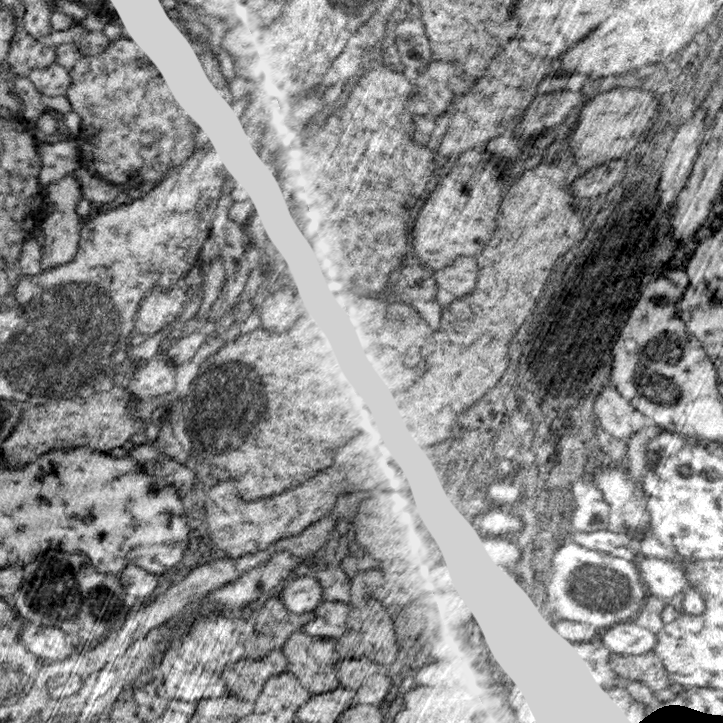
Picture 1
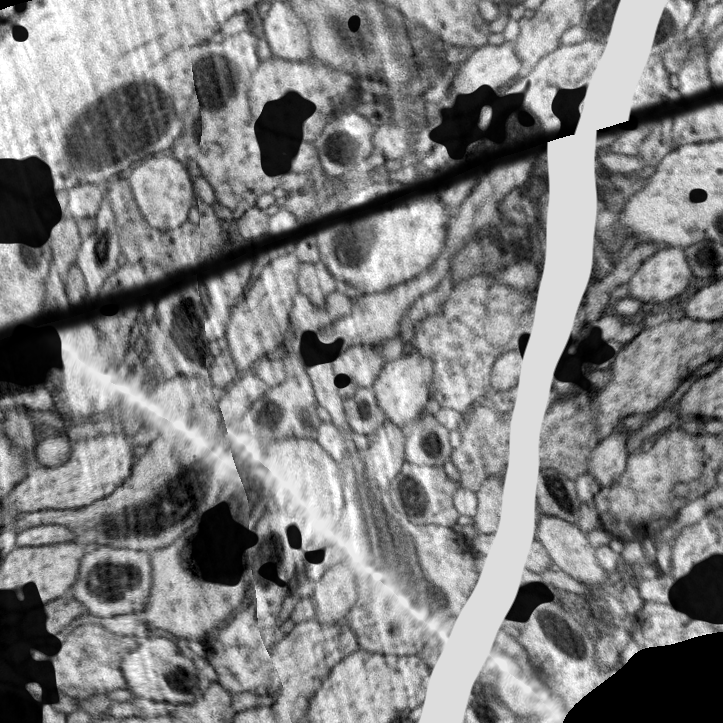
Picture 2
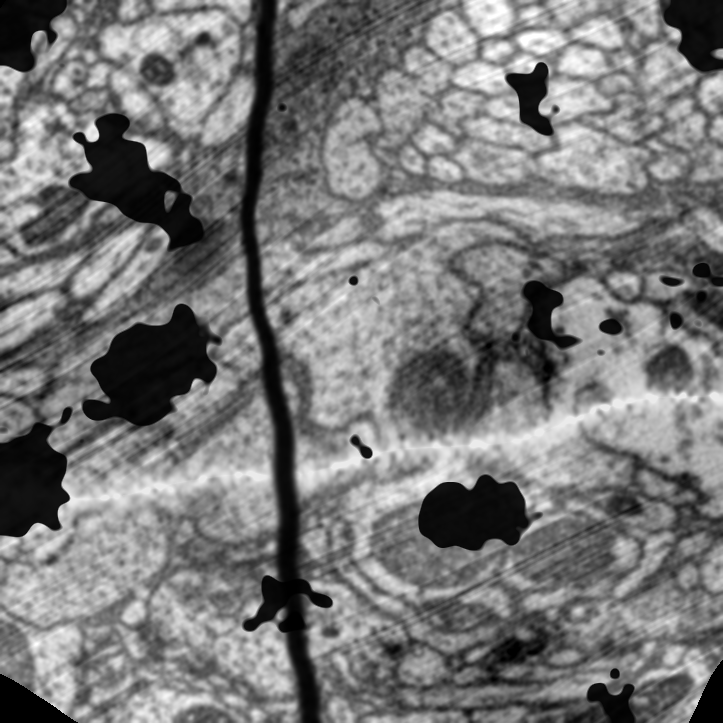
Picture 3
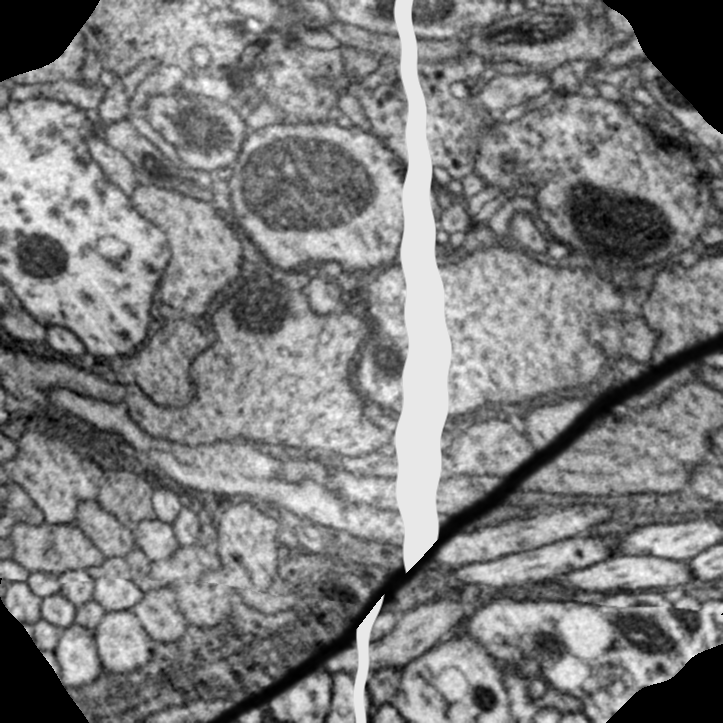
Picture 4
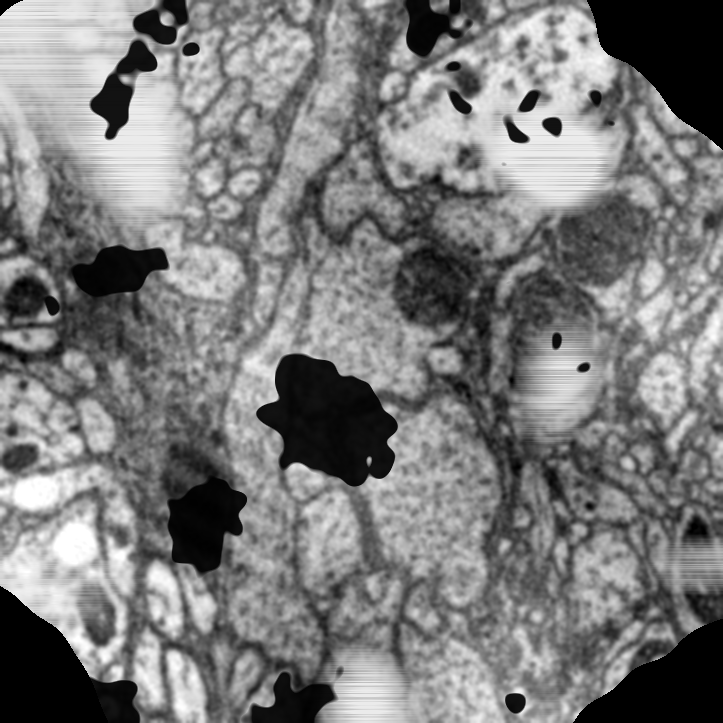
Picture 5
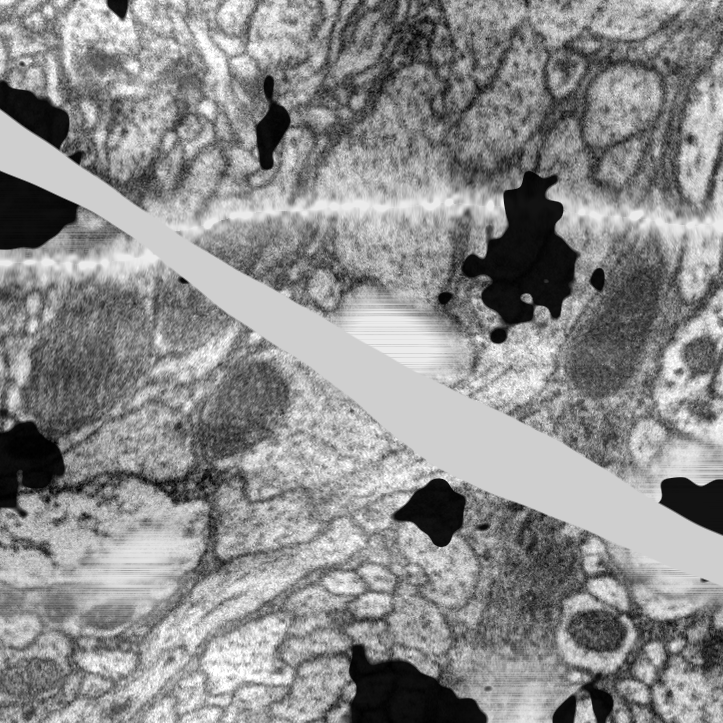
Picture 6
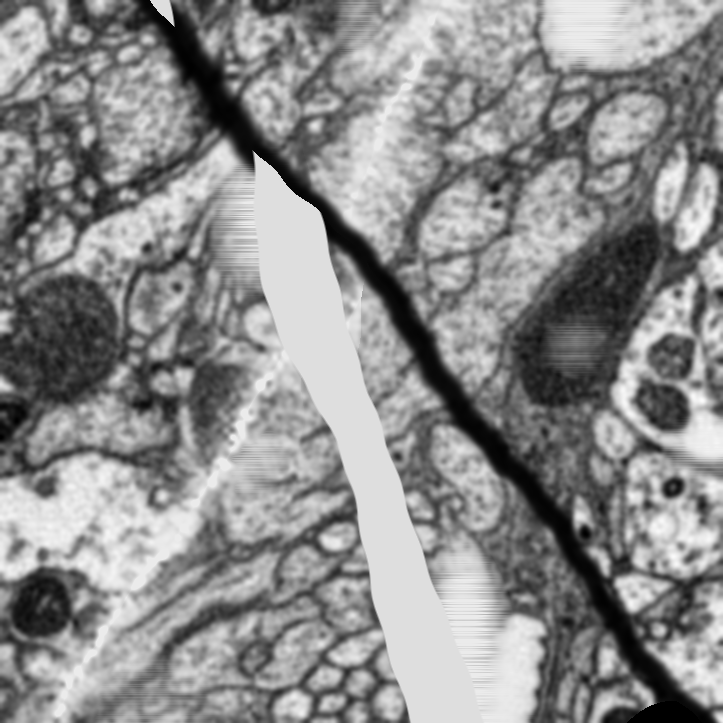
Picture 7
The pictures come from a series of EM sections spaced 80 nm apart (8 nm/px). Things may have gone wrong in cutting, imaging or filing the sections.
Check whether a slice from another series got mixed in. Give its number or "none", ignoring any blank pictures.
2

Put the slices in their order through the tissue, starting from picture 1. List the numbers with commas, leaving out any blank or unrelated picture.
1, 7, 6, 5, 3, 4

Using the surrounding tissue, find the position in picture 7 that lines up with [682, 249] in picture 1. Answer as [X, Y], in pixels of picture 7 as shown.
[686, 250]

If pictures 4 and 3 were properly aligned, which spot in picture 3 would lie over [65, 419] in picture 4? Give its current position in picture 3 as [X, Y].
[600, 207]

